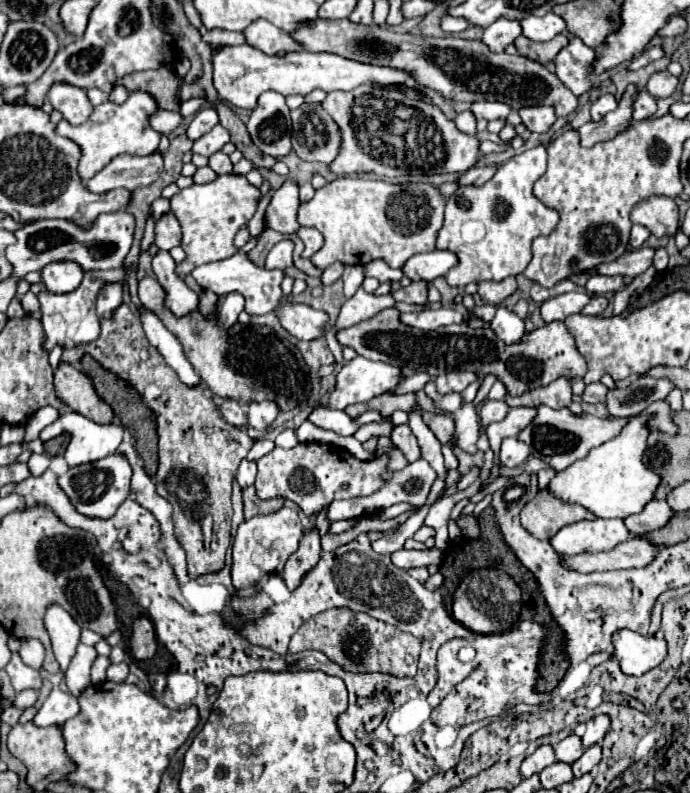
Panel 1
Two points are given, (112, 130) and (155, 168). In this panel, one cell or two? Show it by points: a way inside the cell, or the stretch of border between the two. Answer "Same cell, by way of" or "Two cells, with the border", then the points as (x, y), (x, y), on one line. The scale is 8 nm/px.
Two cells, with the border (85, 183), (110, 164), (114, 158), (121, 155), (144, 157), (155, 154), (158, 151)

